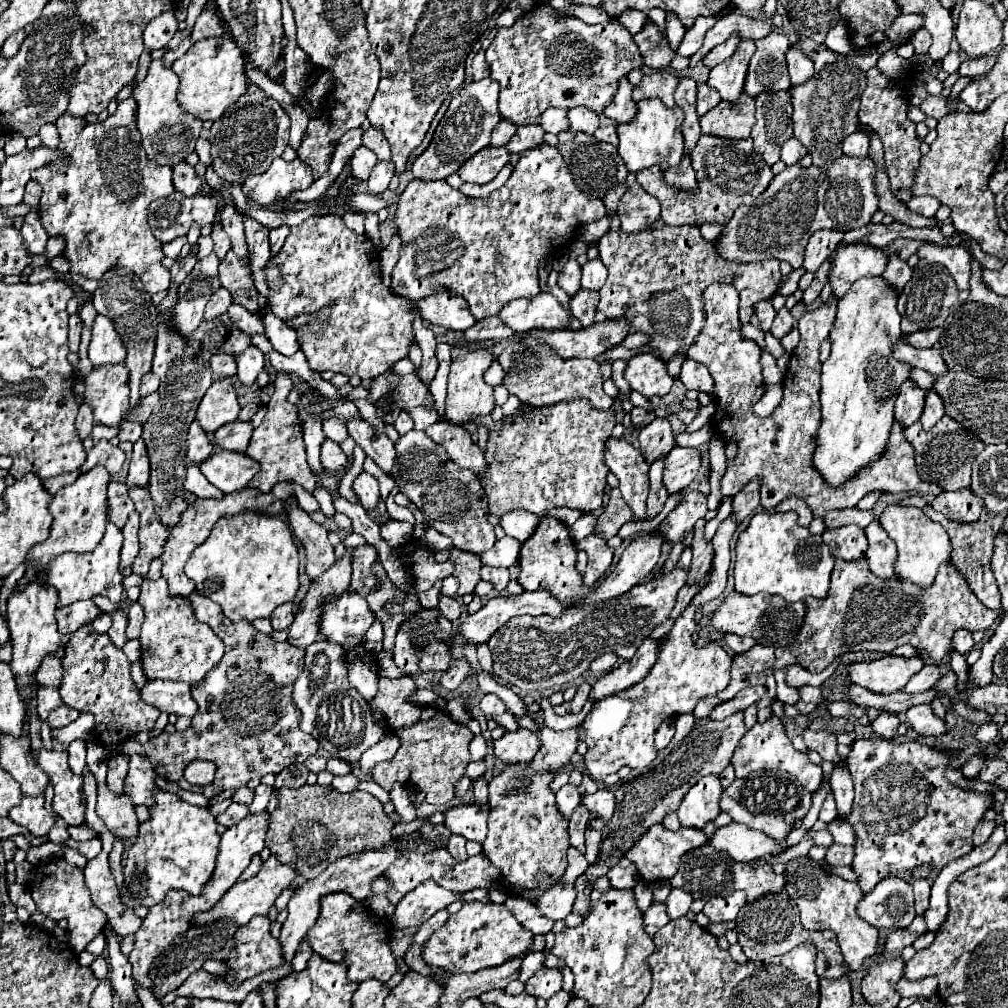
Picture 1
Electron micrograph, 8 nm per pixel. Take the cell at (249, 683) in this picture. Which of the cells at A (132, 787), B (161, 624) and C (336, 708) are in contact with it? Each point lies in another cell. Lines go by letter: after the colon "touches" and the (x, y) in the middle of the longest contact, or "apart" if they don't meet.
A: touches (146, 755)
B: touches (214, 633)
C: touches (297, 706)

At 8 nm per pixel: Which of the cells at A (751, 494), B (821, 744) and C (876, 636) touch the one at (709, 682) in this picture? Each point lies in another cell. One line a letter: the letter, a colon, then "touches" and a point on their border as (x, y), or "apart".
A: touches (735, 519)
B: apart
C: touches (720, 690)

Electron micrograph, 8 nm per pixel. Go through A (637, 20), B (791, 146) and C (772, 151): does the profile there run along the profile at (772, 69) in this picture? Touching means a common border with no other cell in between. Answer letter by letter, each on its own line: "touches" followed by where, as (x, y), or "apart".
A: apart
B: apart
C: touches (771, 91)

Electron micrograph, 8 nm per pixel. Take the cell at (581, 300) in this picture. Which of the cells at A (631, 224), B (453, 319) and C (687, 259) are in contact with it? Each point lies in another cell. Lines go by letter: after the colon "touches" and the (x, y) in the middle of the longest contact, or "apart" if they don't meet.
A: apart
B: apart
C: touches (598, 300)

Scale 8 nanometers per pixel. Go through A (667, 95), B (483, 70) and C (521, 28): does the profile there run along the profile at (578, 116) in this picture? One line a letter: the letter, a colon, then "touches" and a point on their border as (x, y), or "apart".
A: apart
B: apart
C: touches (586, 107)

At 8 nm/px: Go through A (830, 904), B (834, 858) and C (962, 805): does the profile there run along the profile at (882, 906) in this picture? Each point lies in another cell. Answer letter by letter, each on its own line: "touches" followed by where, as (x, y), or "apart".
A: touches (862, 918)
B: apart
C: touches (905, 882)

